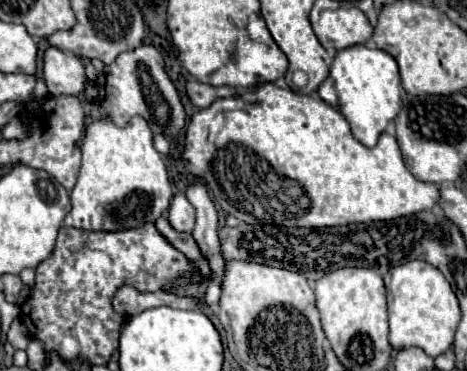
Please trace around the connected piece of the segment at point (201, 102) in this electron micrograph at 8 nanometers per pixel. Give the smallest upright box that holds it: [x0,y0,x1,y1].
[186,79,238,109]

